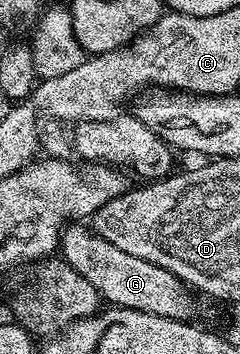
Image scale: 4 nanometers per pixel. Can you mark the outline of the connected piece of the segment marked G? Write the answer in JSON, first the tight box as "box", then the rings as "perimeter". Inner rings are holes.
{"box":[60,223,195,321],"perimeter":[[[70,223],[62,230],[60,238],[60,256],[69,263],[96,291],[103,302],[120,309],[148,311],[152,315],[164,315],[168,319],[190,321],[194,313],[195,294],[172,271],[148,263],[148,259],[136,259],[136,255],[127,255],[120,247],[112,247],[108,239],[95,233],[93,228],[82,223]]]}

